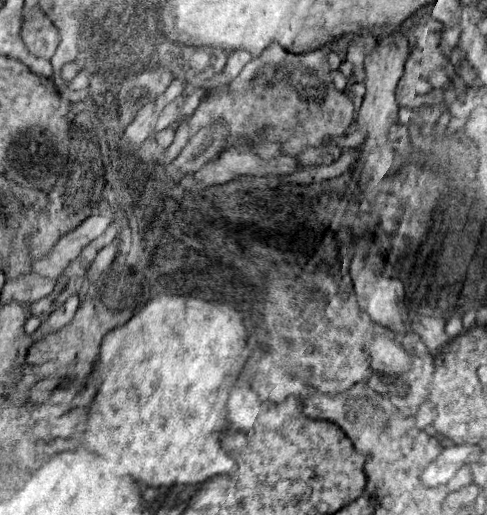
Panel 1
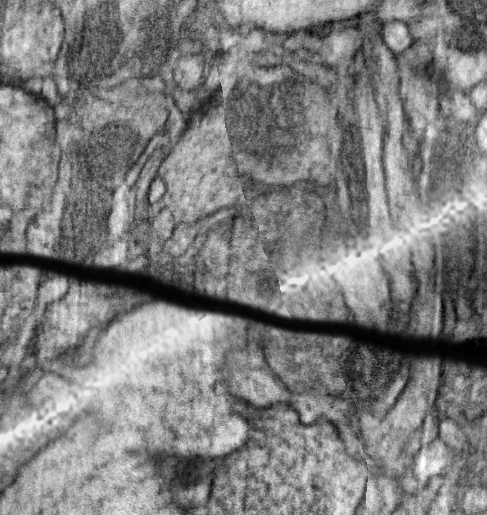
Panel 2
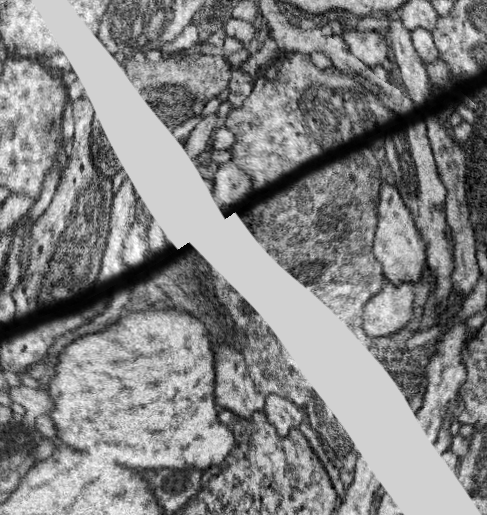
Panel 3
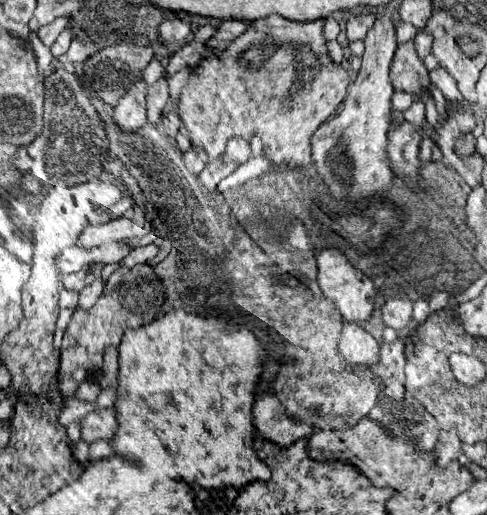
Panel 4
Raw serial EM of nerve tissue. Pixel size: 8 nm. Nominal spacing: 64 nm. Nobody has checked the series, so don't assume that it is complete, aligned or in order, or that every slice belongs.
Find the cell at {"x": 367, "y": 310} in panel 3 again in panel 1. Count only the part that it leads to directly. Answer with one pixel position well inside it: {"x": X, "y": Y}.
{"x": 387, "y": 356}

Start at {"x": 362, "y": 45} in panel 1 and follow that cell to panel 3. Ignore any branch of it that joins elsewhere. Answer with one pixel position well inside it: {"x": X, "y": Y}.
{"x": 370, "y": 49}

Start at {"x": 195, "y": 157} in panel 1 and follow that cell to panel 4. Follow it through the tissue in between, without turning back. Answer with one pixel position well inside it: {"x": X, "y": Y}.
{"x": 196, "y": 160}

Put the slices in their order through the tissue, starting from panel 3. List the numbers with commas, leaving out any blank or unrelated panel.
3, 2, 4, 1

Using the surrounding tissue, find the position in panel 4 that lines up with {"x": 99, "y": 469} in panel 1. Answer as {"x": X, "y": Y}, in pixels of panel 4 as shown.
{"x": 152, "y": 473}

